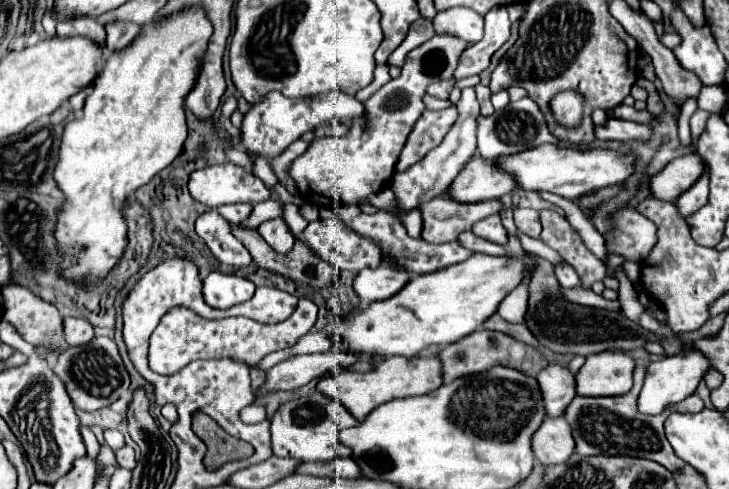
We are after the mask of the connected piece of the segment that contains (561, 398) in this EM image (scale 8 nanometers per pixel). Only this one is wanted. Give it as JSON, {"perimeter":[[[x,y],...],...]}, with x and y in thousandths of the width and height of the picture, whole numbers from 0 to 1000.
{"perimeter":[[[753,744],[737,769],[739,798],[745,806],[745,826],[753,855],[772,851],[781,822],[789,814],[789,773],[786,765],[767,744]]]}

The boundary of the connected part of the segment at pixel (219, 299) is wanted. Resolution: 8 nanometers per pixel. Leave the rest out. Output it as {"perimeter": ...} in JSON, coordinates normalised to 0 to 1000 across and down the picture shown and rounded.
{"perimeter":[[[289,556],[278,573],[278,605],[289,630],[317,630],[322,622],[342,613],[347,597],[350,597],[347,577],[320,560]]]}

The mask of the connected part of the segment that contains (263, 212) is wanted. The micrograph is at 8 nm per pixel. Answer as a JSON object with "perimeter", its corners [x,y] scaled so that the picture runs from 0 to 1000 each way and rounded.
{"perimeter":[[[377,405],[355,413],[347,421],[347,438],[342,442],[339,454],[333,454],[333,462],[354,466],[355,458],[364,450],[374,450],[380,442],[388,442],[388,425],[391,425],[391,417],[385,409],[377,409]]]}

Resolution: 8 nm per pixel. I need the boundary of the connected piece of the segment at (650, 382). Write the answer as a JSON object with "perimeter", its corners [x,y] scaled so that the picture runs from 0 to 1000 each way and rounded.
{"perimeter":[[[940,716],[931,728],[909,728],[901,740],[893,740],[885,765],[885,781],[877,806],[877,822],[874,822],[874,838],[879,847],[907,847],[909,838],[915,838],[918,830],[940,818],[942,810],[948,810],[959,785],[959,777],[967,769],[967,761],[973,757],[973,736],[964,728],[964,720],[959,716]]]}

